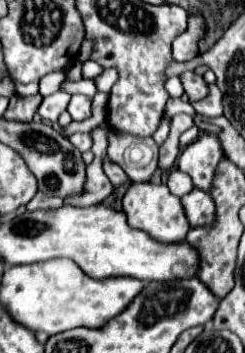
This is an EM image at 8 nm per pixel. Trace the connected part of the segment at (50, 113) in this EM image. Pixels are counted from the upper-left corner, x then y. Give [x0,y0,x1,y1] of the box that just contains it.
[40,91,70,123]

